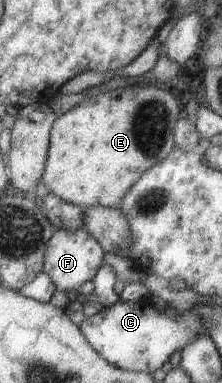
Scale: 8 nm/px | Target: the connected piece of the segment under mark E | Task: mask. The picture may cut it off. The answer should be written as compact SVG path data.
M134 84L108 92L89 95L64 114L58 114L49 131L49 146L41 182L55 197L84 208L104 206L118 209L126 190L142 176L144 170L164 160L172 148L173 131L180 117L181 102L171 90L155 84Z

